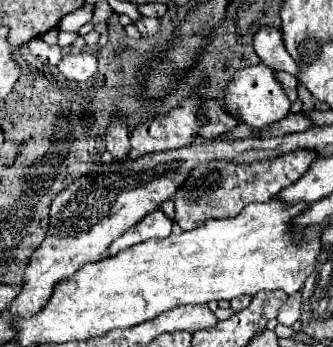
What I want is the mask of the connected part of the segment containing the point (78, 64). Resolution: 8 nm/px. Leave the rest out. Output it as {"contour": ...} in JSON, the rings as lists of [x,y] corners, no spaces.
{"contour":[[[86,52],[68,54],[58,64],[60,74],[64,74],[68,80],[76,80],[76,82],[86,82],[88,78],[92,78],[96,74],[96,68],[98,68],[96,56],[86,54]]]}

